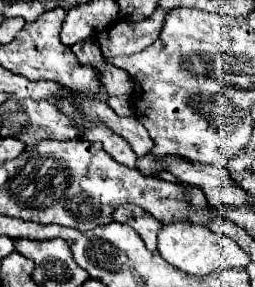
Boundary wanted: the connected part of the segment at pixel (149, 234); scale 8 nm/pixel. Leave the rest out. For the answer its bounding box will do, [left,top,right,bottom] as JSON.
[112,204,162,250]

